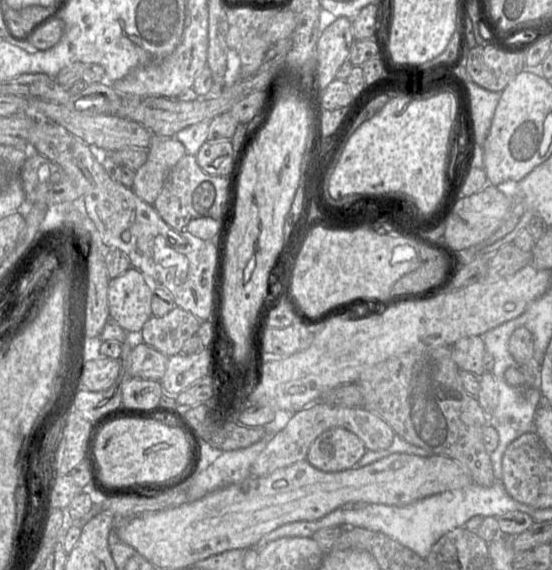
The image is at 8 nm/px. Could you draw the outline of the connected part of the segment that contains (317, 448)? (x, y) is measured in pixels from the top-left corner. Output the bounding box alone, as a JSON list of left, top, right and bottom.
[306,428,366,472]

